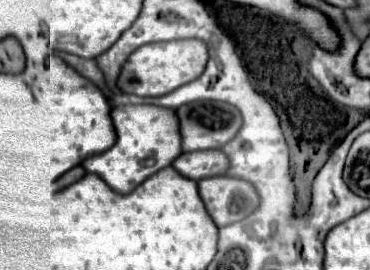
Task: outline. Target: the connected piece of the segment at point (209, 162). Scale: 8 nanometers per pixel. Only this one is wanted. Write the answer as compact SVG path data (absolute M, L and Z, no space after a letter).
M217 149L195 151L195 153L181 153L173 161L173 169L179 171L187 179L199 181L203 177L223 175L223 171L227 169L227 159L223 159L223 153L217 151Z

